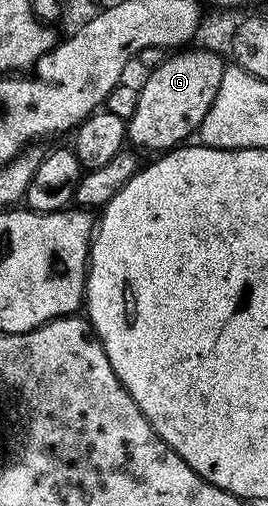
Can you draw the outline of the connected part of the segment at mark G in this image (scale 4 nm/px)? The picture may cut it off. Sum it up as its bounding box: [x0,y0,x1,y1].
[126,48,226,152]

